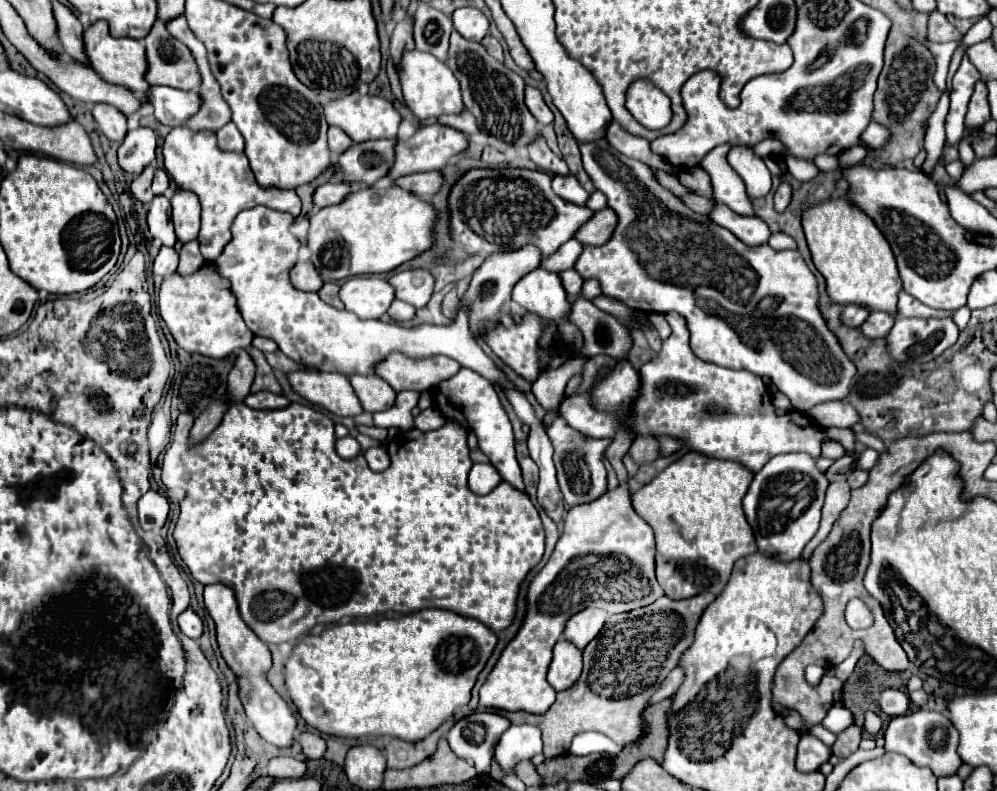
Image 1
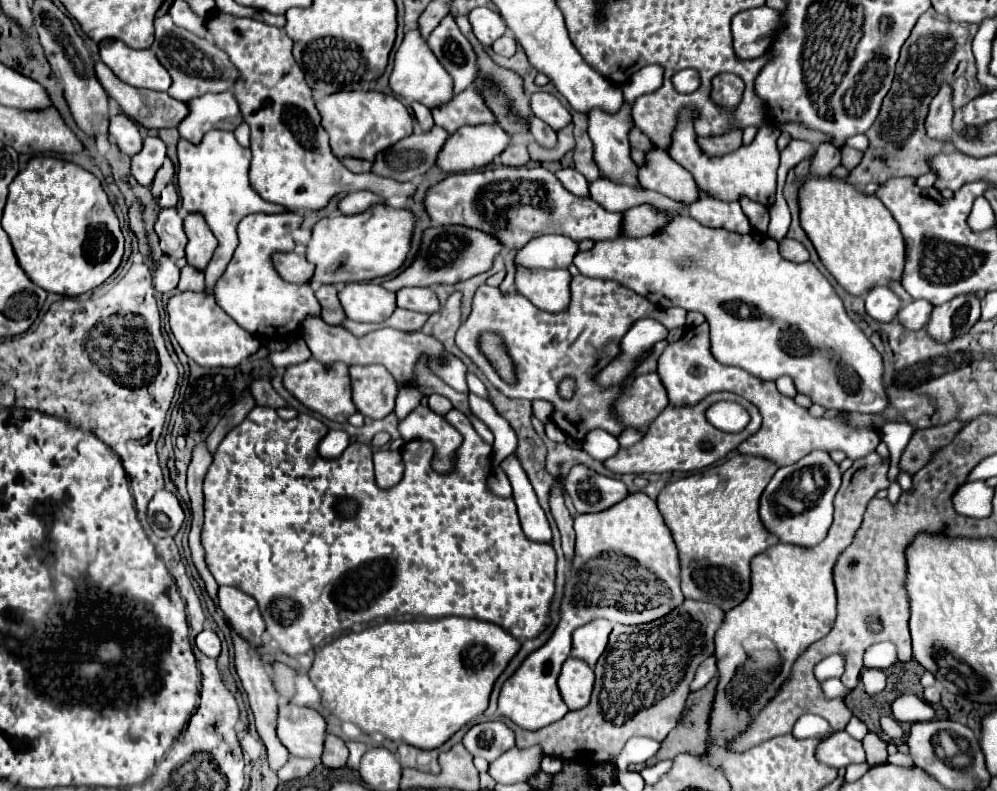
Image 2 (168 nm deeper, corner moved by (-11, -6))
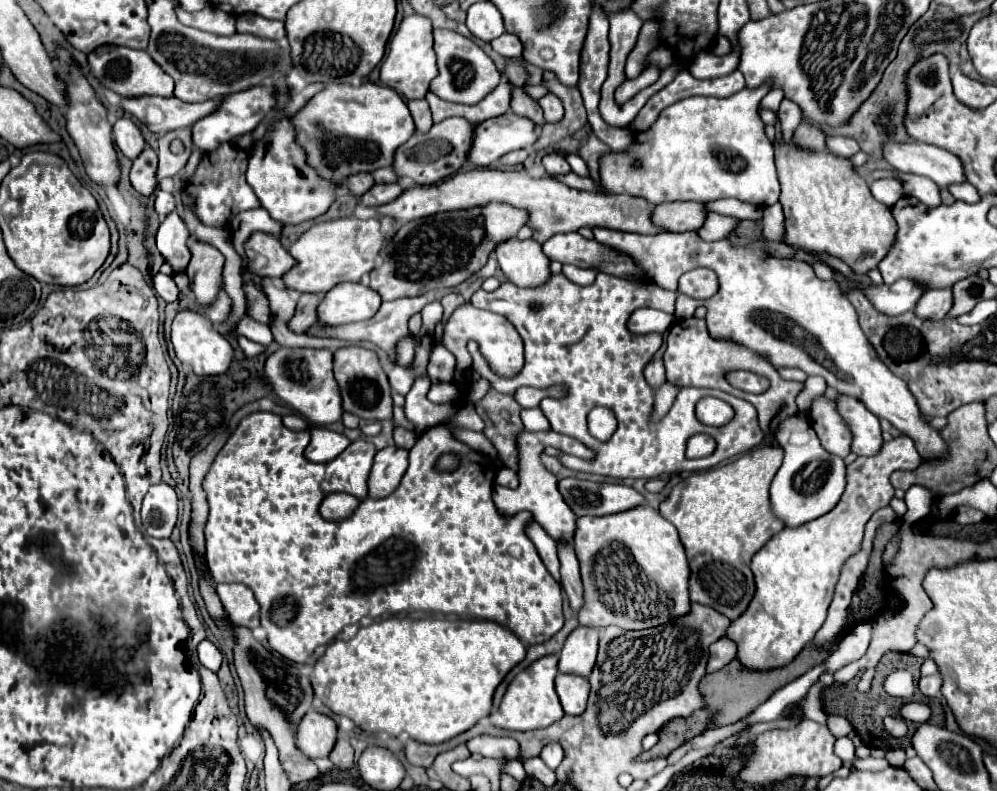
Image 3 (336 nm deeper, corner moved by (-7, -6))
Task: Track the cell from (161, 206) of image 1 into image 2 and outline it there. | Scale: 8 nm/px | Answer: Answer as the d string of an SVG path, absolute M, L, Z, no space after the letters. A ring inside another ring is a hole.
M175 207L163 209L159 213L159 219L155 223L155 233L161 239L161 249L173 259L185 257L185 245L187 237L183 231L183 219Z

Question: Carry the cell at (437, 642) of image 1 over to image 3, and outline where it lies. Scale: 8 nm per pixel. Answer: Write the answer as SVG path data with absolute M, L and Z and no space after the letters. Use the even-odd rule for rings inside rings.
M389 617L389 619L381 619L371 623L369 627L361 627L357 631L357 635L349 641L337 639L333 641L325 655L317 659L313 673L311 673L311 685L315 695L337 715L349 715L351 721L355 721L355 725L361 731L367 733L379 733L385 731L393 737L399 735L409 735L415 741L425 741L425 743L445 743L449 739L453 739L455 735L467 731L469 727L473 727L481 717L485 717L491 709L491 699L493 699L493 691L497 689L497 685L503 681L503 677L507 675L507 671L511 671L521 659L525 657L525 645L503 625L493 623L493 621L451 621L451 619L409 619L409 617Z

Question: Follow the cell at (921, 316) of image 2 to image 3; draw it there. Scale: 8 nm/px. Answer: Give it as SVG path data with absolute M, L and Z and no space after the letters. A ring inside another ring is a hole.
M931 289L923 293L913 311L921 319L939 321L945 319L949 307L951 307L951 289Z

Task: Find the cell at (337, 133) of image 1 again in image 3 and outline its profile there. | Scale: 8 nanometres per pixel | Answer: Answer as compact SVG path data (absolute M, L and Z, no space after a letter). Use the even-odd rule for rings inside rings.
M357 173L353 177L347 177L345 185L353 195L363 195L367 189L373 187L373 177L371 173Z

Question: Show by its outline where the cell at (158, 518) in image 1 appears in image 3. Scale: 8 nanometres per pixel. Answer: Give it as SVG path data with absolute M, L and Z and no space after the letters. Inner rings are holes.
M167 483L151 485L141 509L141 521L151 537L165 539L177 523L177 495Z

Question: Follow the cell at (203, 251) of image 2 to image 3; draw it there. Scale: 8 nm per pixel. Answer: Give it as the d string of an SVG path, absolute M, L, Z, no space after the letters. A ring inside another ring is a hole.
M193 241L189 245L189 251L191 251L191 261L185 273L191 281L191 291L195 293L199 305L207 307L215 299L223 283L221 273L225 257L213 245L203 241Z

